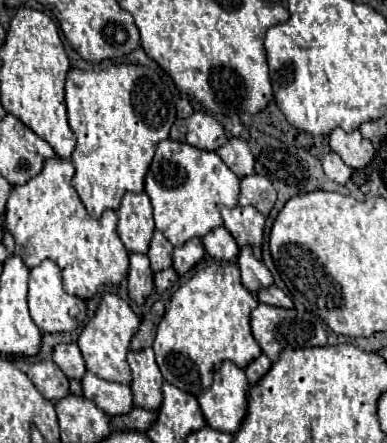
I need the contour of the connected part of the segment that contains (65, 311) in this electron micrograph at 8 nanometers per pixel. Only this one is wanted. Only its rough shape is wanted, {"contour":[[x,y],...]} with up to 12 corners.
{"contour":[[53,260],[29,270],[29,312],[51,334],[85,320]]}

